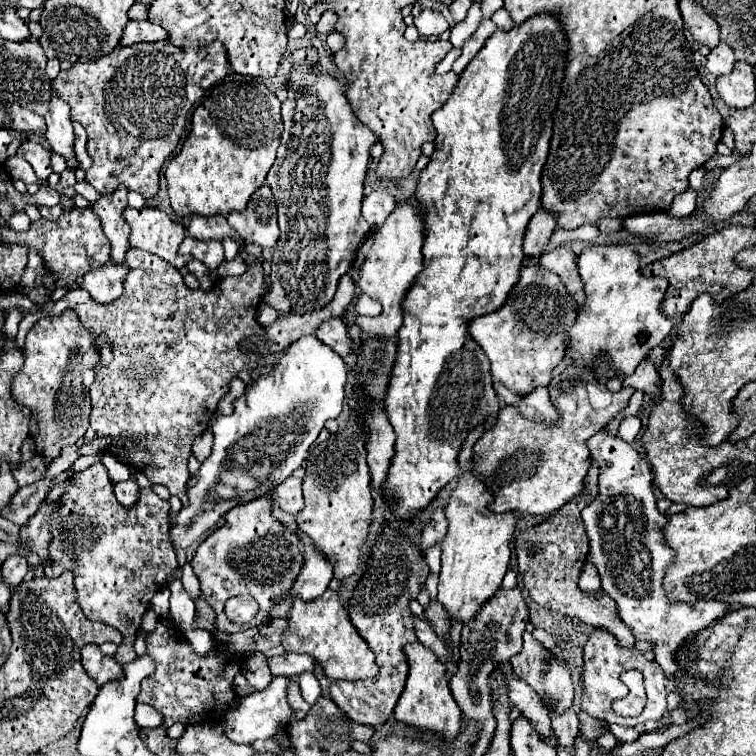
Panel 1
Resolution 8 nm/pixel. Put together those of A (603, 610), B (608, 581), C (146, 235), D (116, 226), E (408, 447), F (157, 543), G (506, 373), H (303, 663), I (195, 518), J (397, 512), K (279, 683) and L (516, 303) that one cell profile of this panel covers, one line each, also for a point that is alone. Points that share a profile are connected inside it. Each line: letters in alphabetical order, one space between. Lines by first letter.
A
B
C
D
E J
F
G L
H
I
K

